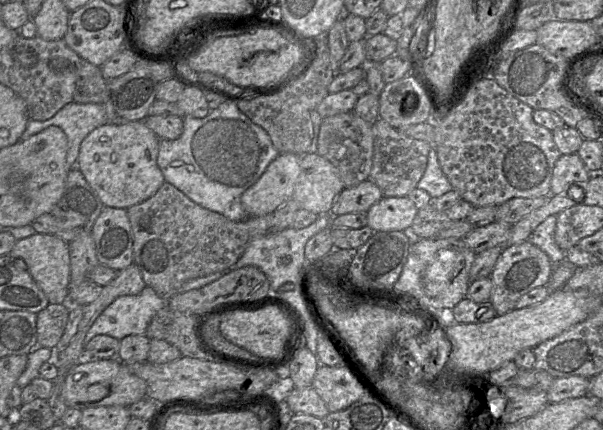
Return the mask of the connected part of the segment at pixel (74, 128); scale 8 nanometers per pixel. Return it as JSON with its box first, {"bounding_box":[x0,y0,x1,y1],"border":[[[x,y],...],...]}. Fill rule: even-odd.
{"bounding_box":[20,102,107,169],"border":[[[71,102],[63,106],[48,120],[29,119],[20,140],[26,140],[49,126],[60,127],[68,139],[66,162],[68,168],[72,169],[76,167],[84,138],[105,123],[107,123],[107,112],[104,104]]]}

